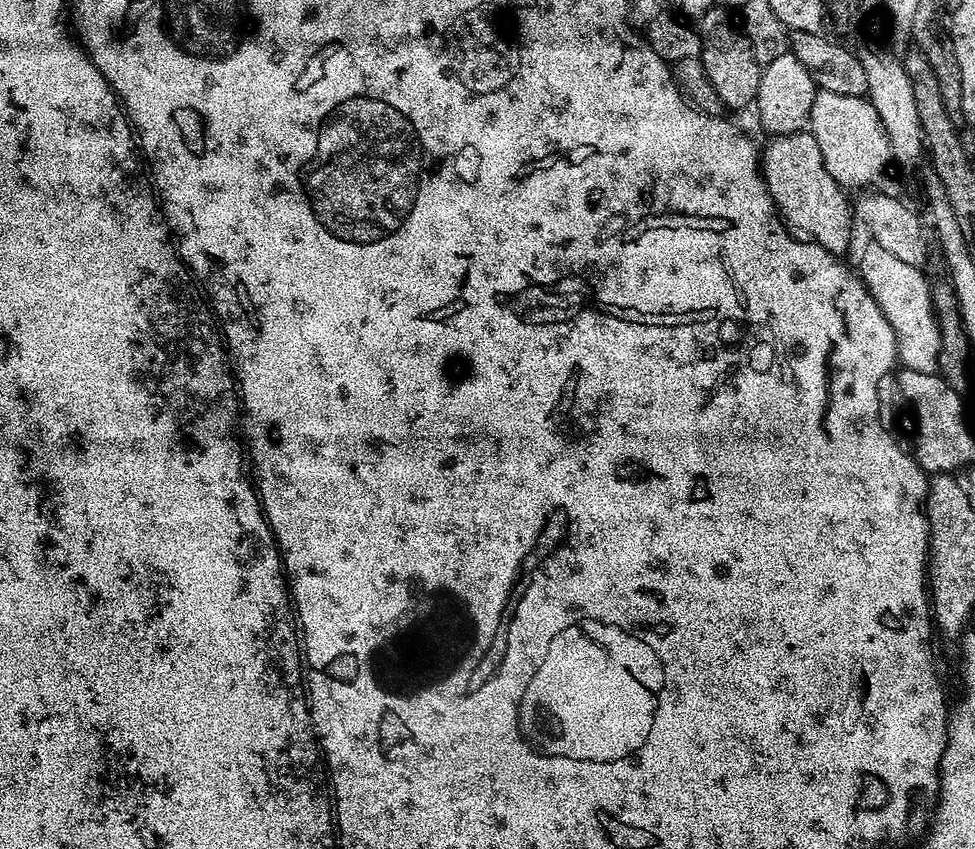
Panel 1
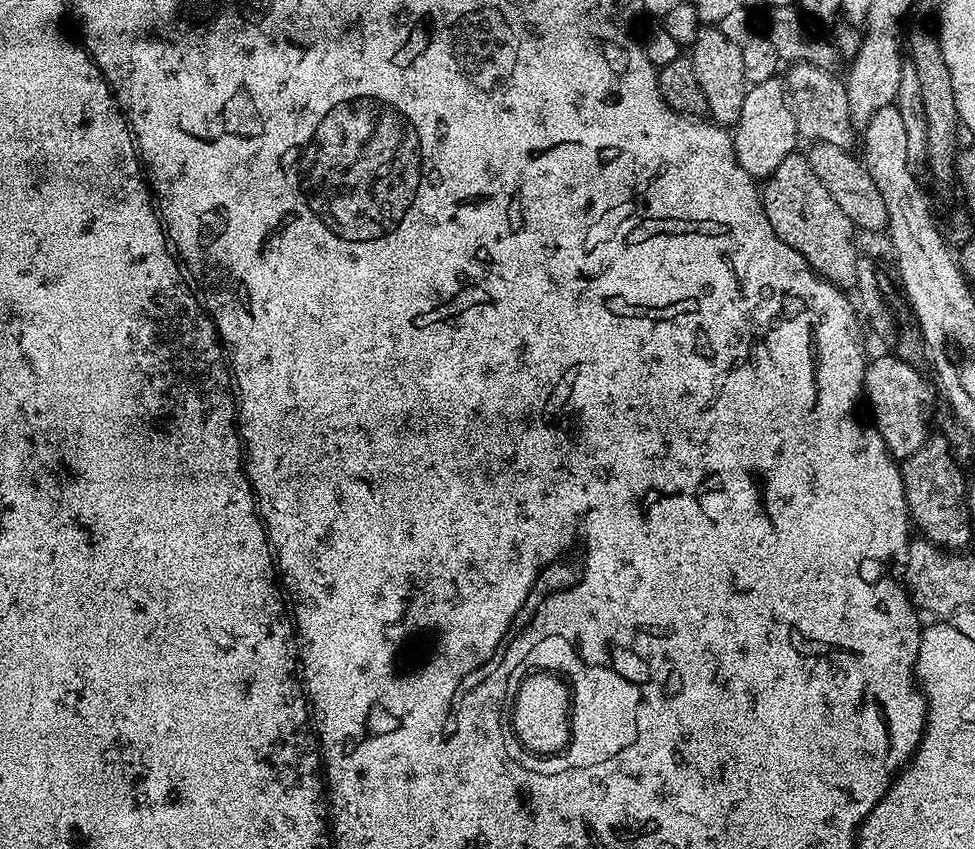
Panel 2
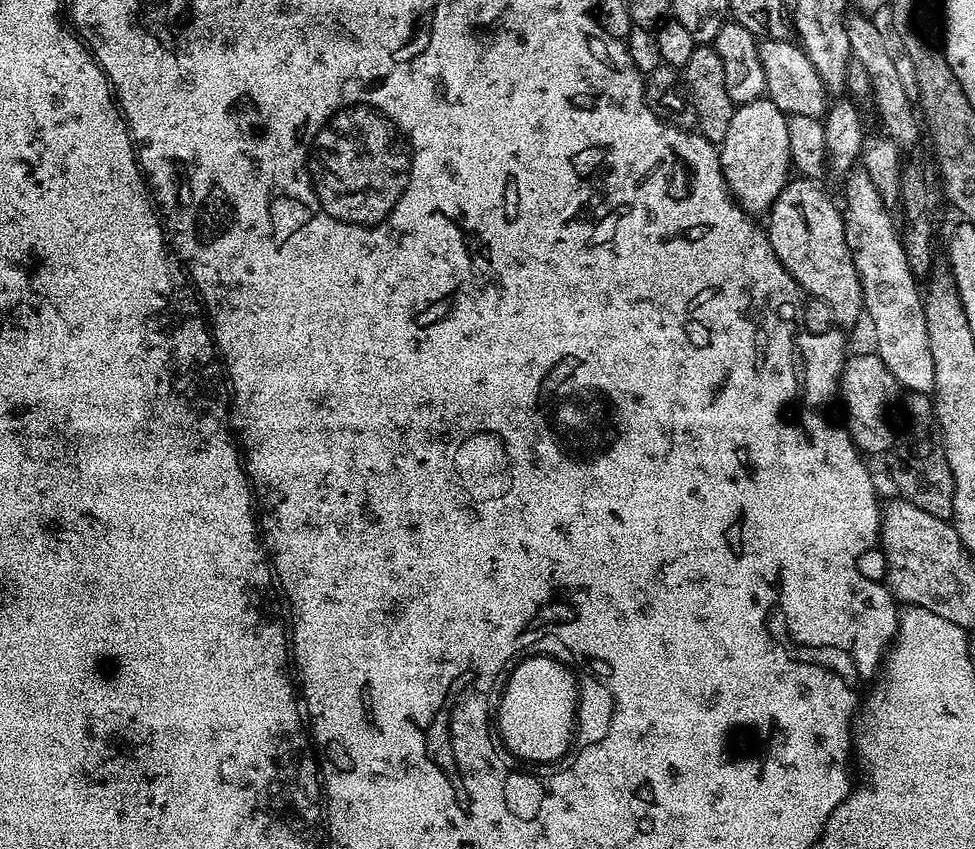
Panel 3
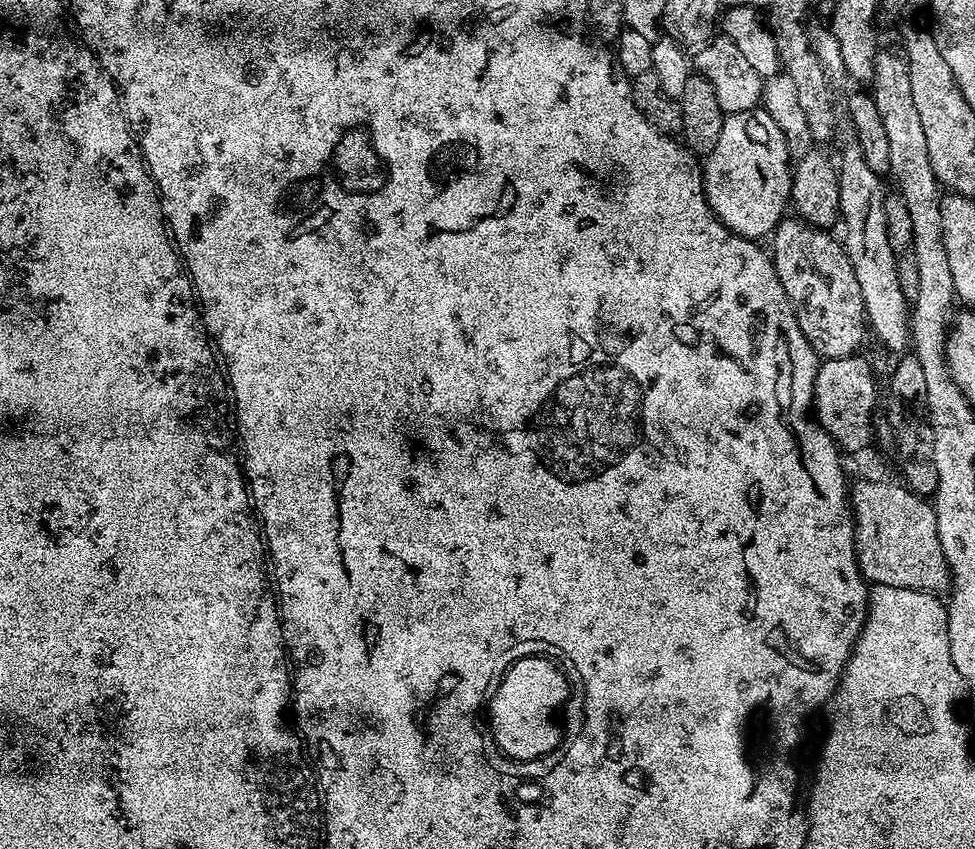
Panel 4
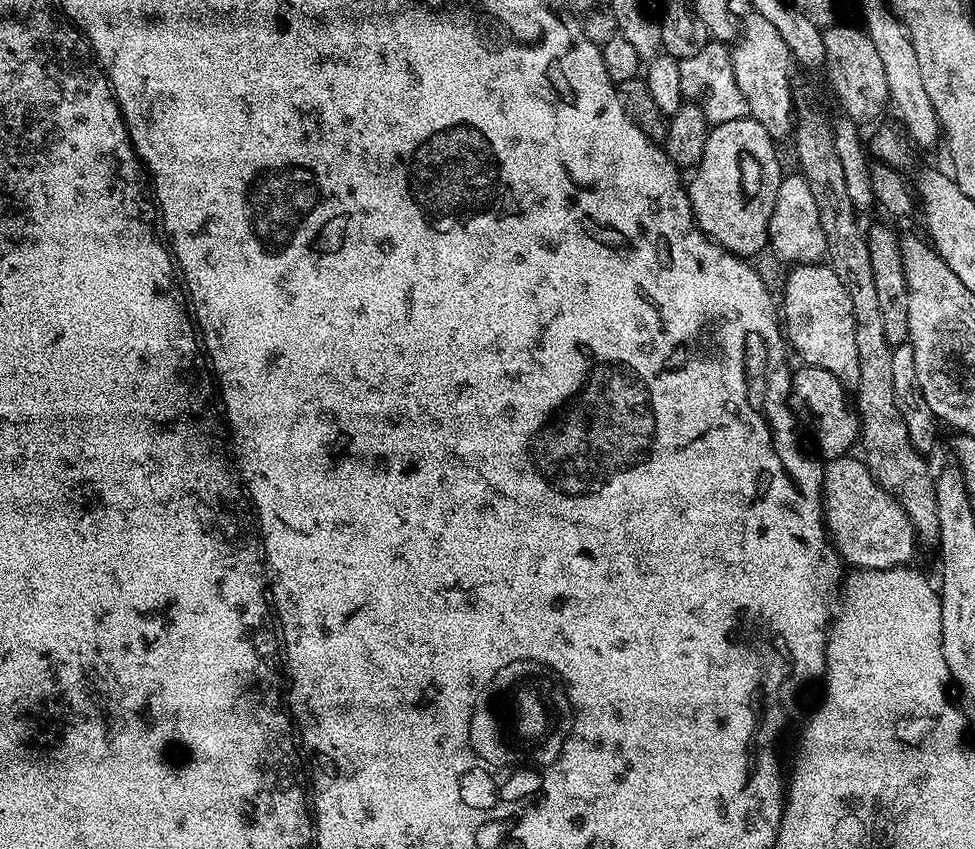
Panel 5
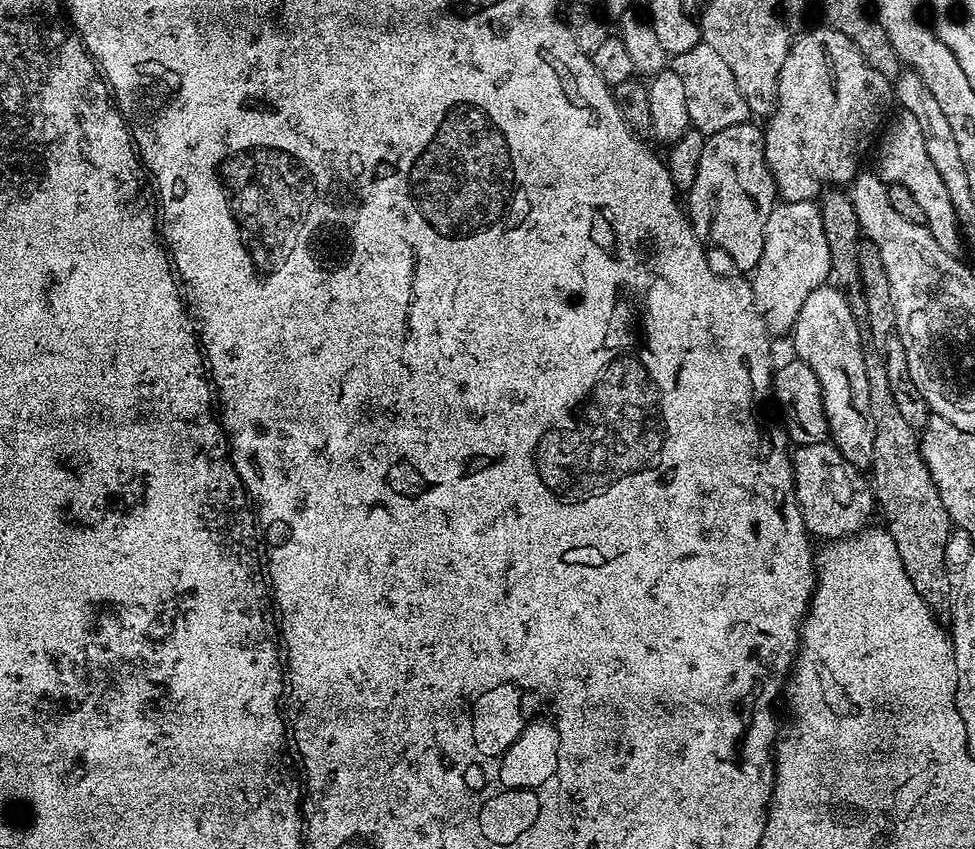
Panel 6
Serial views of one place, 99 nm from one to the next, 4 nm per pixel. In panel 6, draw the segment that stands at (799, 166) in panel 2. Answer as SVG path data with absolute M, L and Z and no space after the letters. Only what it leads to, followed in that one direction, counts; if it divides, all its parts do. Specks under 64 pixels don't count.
M835 286L814 290L790 333L795 359L802 361L814 372L822 390L822 406L830 443L839 450L846 462L855 468L867 469L874 454L874 418L870 418L870 386L866 382L864 358L866 347L860 338L862 324L854 318L843 291Z

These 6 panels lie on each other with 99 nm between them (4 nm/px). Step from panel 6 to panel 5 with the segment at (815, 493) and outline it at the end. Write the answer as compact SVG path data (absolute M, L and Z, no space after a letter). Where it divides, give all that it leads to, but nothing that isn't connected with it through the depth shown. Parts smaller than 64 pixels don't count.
M855 455L838 456L823 465L824 470L824 527L829 540L840 554L840 559L845 565L853 569L873 568L902 568L913 563L916 556L916 544L918 537L906 510L898 506L898 502L870 474L870 470L864 464L863 459Z

